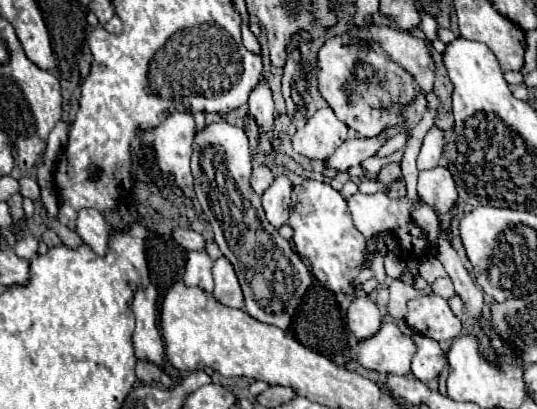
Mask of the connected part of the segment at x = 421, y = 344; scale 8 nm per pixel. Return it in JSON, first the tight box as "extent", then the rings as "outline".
{"extent":[410,334,446,382],"outline":[[[414,334],[412,338],[418,346],[418,350],[412,358],[412,368],[410,368],[412,376],[422,382],[438,378],[446,366],[446,358],[444,358],[440,344],[436,340],[420,336],[420,334]]]}

